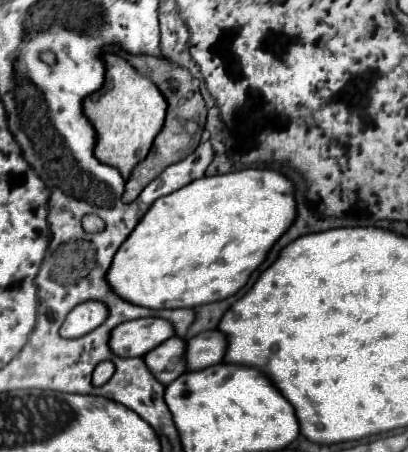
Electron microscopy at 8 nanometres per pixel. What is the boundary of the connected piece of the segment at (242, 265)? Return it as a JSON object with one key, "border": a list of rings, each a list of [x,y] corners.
{"border":[[[242,169],[196,179],[152,203],[130,237],[116,251],[106,273],[106,283],[120,299],[148,309],[178,309],[180,303],[206,305],[232,297],[246,285],[252,271],[266,259],[266,253],[292,225],[294,217],[294,185],[274,169]]]}

